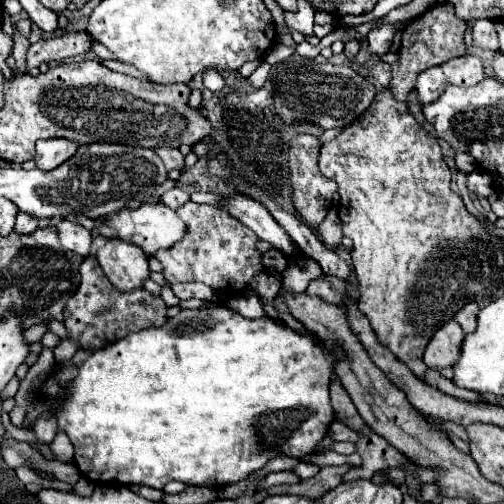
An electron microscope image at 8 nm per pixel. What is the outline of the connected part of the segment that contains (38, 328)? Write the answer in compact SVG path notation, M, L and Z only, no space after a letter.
M39 324L31 326L26 329L23 333L25 340L31 344L35 342L39 342L42 336L47 332L47 327L45 324Z

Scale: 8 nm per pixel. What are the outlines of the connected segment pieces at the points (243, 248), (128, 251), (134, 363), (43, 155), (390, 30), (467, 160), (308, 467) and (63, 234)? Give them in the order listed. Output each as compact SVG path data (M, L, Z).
M195 202L183 204L177 210L177 216L185 222L185 236L173 244L173 248L153 252L153 258L163 264L163 276L169 284L201 282L215 292L241 292L265 270L265 266L261 266L261 252L257 250L257 244L261 242L259 236L245 228L237 218L215 206Z
M109 238L105 246L97 252L97 260L109 282L119 292L131 292L135 288L141 288L143 280L149 278L145 252L125 240Z
M207 306L199 310L181 310L173 316L163 328L149 328L123 336L121 340L95 350L79 368L77 376L63 386L63 402L55 408L57 430L65 432L75 446L75 464L81 474L93 484L145 484L161 490L167 482L179 480L187 486L227 486L245 480L253 470L263 468L269 460L277 456L299 458L311 454L317 442L327 434L329 424L333 422L333 408L329 402L329 382L333 374L335 356L325 348L317 346L311 336L293 332L287 326L281 326L269 318L249 320L225 306Z
M39 140L37 142L37 154L35 164L39 170L49 172L57 166L61 166L65 160L69 160L77 152L79 144L71 140Z
M401 22L397 24L383 24L383 26L377 26L369 32L367 36L367 52L375 54L375 56L383 56L391 50L391 44L393 44L393 34L395 30L399 28Z
M455 154L455 164L457 164L457 168L459 168L461 172L465 172L465 174L469 174L469 172L475 170L475 160L473 160L473 156L469 156L469 154Z
M299 462L291 472L295 472L299 478L303 478L303 480L307 480L307 478L313 478L317 472L319 472L319 466L313 466L313 464L303 464L303 462Z
M61 218L57 224L57 236L61 240L61 246L65 250L77 252L79 256L89 256L89 246L91 246L91 232L83 228L77 222L71 222L67 218Z

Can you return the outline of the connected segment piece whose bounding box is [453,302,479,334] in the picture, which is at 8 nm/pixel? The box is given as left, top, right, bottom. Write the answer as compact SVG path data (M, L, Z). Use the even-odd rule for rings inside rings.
M469 302L469 304L465 304L465 306L453 316L453 320L457 320L457 322L461 324L463 332L469 334L469 332L475 330L475 318L477 318L477 312L479 312L477 302Z

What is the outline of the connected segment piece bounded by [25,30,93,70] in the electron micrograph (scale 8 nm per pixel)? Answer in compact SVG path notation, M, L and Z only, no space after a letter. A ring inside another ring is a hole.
M85 30L69 32L59 38L39 40L29 46L25 66L27 70L33 70L33 68L39 68L43 62L53 62L53 60L59 62L59 60L81 56L91 48L91 42L93 40Z

